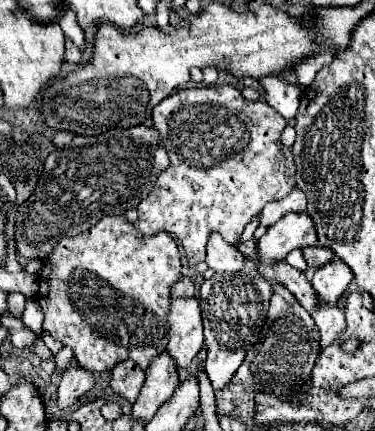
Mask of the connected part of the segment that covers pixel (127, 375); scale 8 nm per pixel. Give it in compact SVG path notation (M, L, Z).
M124 360L112 370L110 388L114 390L114 394L124 396L130 404L134 404L142 384L144 384L144 378L146 378L144 372L140 372L140 368L136 368L136 364L132 364L132 360Z

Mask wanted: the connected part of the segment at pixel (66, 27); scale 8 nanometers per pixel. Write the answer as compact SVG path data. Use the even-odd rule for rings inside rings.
M64 10L62 16L58 18L58 24L60 24L64 36L68 40L72 40L80 48L80 52L84 52L84 48L86 48L86 44L84 44L84 32L82 32L82 28L76 22L76 14L72 10Z

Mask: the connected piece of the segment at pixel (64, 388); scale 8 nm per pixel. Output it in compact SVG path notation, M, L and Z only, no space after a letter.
M76 360L68 366L68 370L62 376L62 384L58 386L58 408L68 410L82 394L86 394L94 386L92 372L80 368Z

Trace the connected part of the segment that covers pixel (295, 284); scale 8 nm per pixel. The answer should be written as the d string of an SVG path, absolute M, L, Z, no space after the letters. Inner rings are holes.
M280 262L272 268L258 268L258 270L268 280L276 280L276 282L284 284L308 314L314 314L318 310L318 296L316 296L312 284L306 280L304 272L288 266L286 262Z

